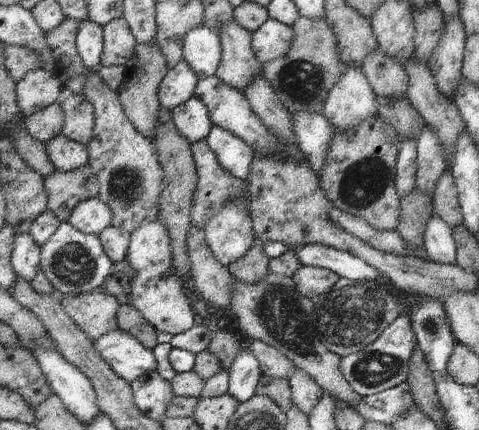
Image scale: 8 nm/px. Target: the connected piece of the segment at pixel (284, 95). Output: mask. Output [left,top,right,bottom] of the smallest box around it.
[261,16,348,115]

